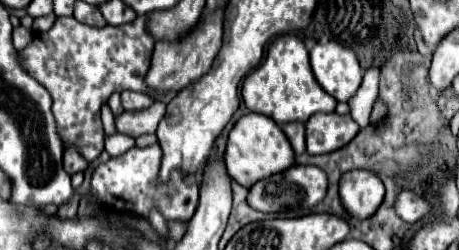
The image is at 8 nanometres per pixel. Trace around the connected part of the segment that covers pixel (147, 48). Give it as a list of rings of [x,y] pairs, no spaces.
[[[137,16],[135,22],[121,24],[121,26],[105,26],[105,28],[91,28],[87,24],[81,24],[75,18],[57,18],[53,28],[45,34],[37,34],[33,42],[19,52],[21,62],[25,64],[25,70],[35,78],[41,80],[41,84],[49,90],[53,98],[53,116],[57,120],[57,128],[61,132],[63,144],[71,146],[75,144],[79,152],[91,160],[95,160],[103,152],[103,124],[101,124],[101,104],[109,100],[113,92],[123,90],[135,90],[145,92],[145,74],[149,70],[151,54],[153,54],[153,38],[145,32],[145,20],[147,16]]]

